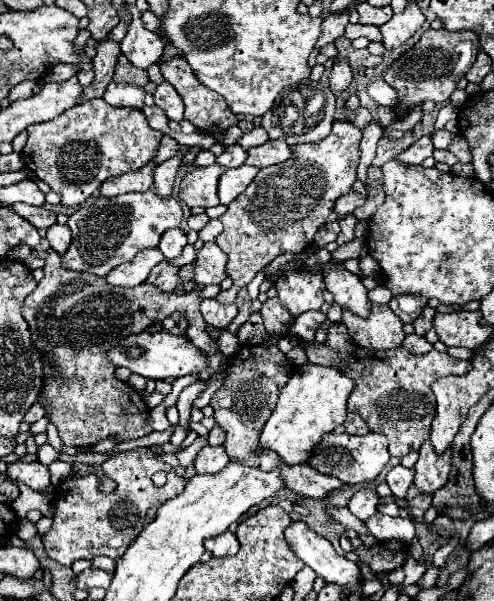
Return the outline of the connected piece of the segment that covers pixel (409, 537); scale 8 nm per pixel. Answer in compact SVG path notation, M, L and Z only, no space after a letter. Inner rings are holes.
M376 512L372 518L368 518L366 526L378 542L396 540L404 546L410 546L416 536L416 526L414 526L412 518L392 518L392 516Z

